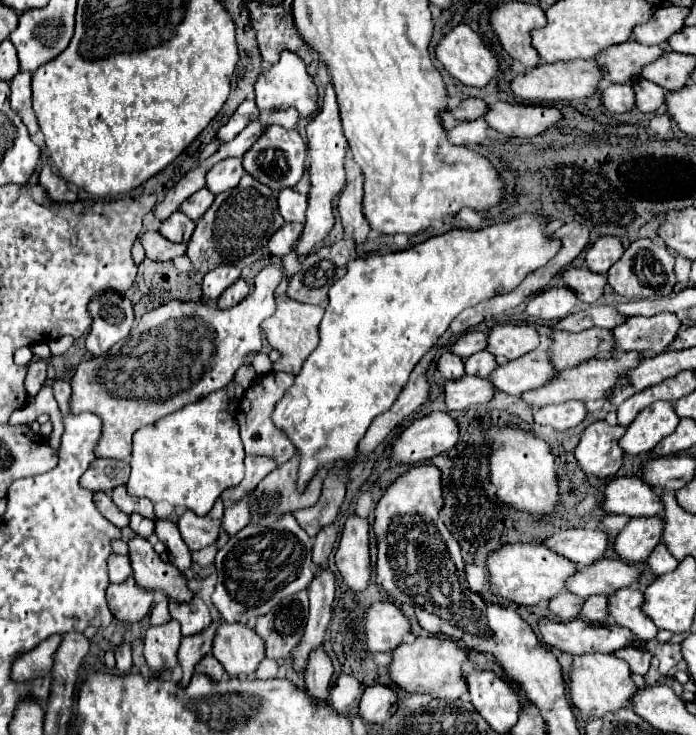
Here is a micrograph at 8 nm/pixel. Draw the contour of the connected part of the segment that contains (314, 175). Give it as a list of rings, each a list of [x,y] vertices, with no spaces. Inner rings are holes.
[[[332,83],[324,87],[324,97],[320,107],[316,109],[314,117],[308,119],[306,123],[306,135],[308,135],[308,173],[310,173],[310,191],[308,191],[308,211],[306,211],[306,223],[302,237],[294,245],[294,251],[298,257],[308,255],[318,243],[322,243],[328,233],[332,231],[336,223],[336,211],[334,211],[334,197],[344,189],[346,183],[346,171],[344,171],[344,161],[346,161],[346,151],[348,151],[348,141],[342,131],[342,121],[338,113],[338,103],[336,103],[336,93]]]

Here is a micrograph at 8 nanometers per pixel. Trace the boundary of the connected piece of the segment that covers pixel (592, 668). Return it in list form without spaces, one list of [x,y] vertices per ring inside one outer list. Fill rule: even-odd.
[[[584,653],[580,657],[580,667],[572,665],[570,681],[568,681],[568,695],[572,705],[580,711],[584,719],[602,717],[608,711],[618,711],[628,705],[628,699],[636,693],[636,685],[630,679],[630,667],[626,661],[606,655],[606,653]]]

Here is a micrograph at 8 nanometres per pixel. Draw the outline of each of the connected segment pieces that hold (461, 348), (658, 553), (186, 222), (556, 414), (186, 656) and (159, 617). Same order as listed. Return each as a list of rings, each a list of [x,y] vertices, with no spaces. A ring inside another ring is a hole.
[[[468,331],[450,345],[450,351],[458,353],[458,357],[462,357],[462,359],[466,359],[482,349],[486,349],[486,333],[482,333],[482,331]]]
[[[658,543],[658,545],[654,547],[654,551],[650,553],[650,557],[648,557],[648,567],[652,569],[654,575],[670,573],[670,571],[676,569],[676,565],[678,565],[678,561],[670,555],[670,551],[666,549],[664,543]]]
[[[178,211],[178,213],[172,213],[166,221],[162,221],[158,231],[174,243],[182,243],[182,241],[186,243],[194,231],[194,221],[188,219],[182,211]]]
[[[566,401],[562,405],[546,405],[534,411],[534,421],[540,425],[550,425],[556,431],[566,431],[576,427],[586,417],[582,401]]]
[[[212,623],[208,629],[204,629],[204,633],[196,633],[194,637],[182,637],[182,645],[178,651],[178,661],[184,669],[184,677],[182,677],[182,685],[188,685],[192,673],[194,673],[194,665],[212,649],[212,639],[216,633],[216,627],[220,623]]]
[[[167,599],[159,600],[150,612],[151,625],[162,625],[171,620],[169,613],[169,603]]]

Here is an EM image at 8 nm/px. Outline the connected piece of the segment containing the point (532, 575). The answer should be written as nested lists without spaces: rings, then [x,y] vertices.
[[[506,543],[488,553],[486,567],[490,573],[492,595],[502,597],[516,605],[536,605],[538,601],[548,601],[564,589],[564,581],[576,571],[576,565],[540,543]]]

